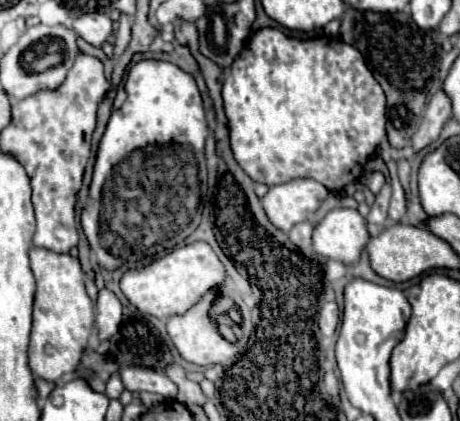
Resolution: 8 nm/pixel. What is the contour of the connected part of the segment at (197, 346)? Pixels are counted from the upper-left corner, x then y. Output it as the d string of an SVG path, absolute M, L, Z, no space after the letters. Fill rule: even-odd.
M210 291L210 293L206 293L202 297L202 303L194 305L186 315L174 315L170 319L158 319L158 317L146 315L146 319L148 317L148 321L158 327L164 343L168 345L168 349L170 349L170 353L174 357L172 363L183 365L186 376L192 376L192 380L197 383L207 378L220 386L226 374L226 368L229 369L234 365L232 363L243 354L244 349L234 345L234 343L228 343L220 335L216 323L210 321L210 307L212 307L214 299L216 299L216 293Z

